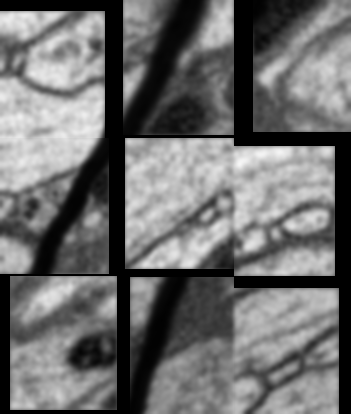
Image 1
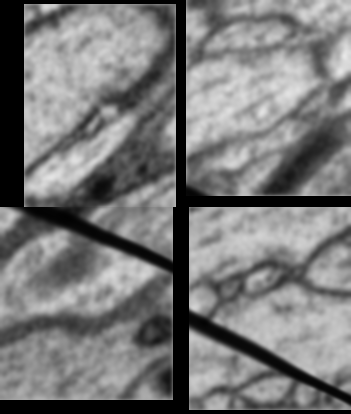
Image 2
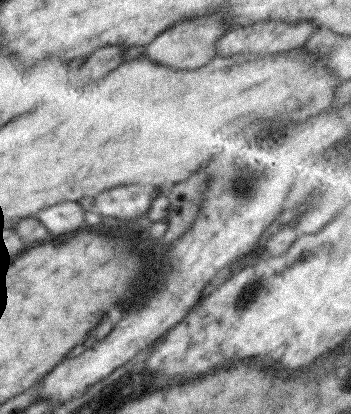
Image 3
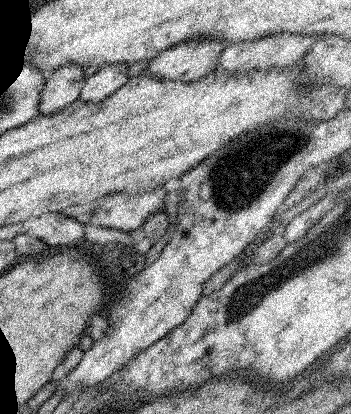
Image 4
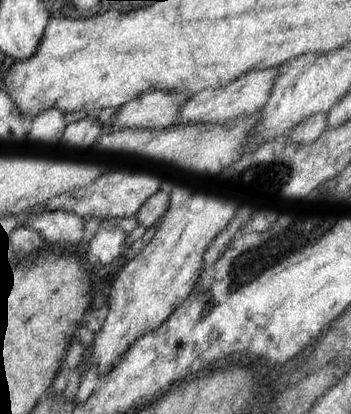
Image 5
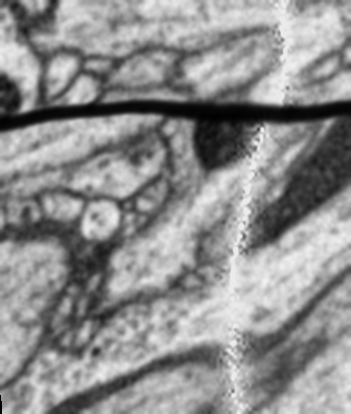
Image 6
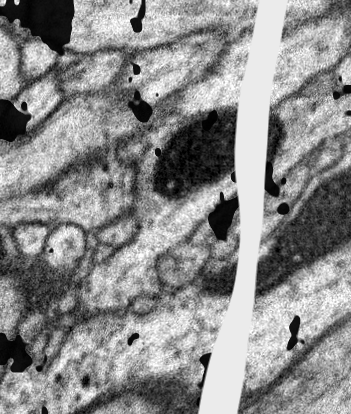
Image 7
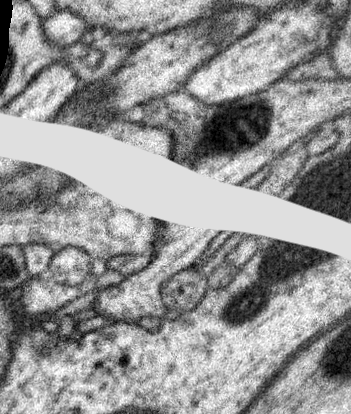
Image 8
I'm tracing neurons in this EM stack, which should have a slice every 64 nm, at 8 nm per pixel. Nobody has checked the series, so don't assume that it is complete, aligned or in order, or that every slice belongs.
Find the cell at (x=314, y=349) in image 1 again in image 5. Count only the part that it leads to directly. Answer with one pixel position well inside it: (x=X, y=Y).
(x=80, y=136)

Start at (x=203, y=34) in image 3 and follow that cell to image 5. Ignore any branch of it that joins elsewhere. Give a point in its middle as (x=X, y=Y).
(x=158, y=109)

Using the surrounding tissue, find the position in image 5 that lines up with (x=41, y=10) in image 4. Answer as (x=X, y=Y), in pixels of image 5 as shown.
(x=13, y=60)

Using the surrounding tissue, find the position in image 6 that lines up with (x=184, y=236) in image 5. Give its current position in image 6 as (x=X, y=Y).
(x=177, y=227)

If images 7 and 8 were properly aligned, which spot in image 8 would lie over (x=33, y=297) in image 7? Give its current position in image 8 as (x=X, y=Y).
(x=37, y=309)

